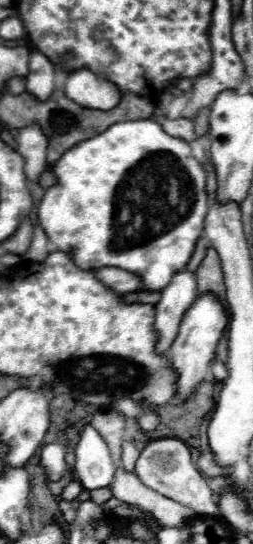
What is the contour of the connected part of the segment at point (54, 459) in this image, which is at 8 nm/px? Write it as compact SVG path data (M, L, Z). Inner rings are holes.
M51 442L51 444L43 446L41 468L43 468L47 480L51 480L51 482L57 482L63 478L63 474L67 472L67 462L65 462L65 452L59 442Z

